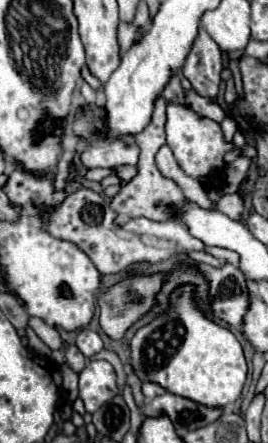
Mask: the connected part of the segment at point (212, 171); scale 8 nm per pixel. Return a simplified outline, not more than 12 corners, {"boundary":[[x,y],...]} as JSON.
{"boundary":[[167,103],[165,135],[179,167],[221,191],[221,125]]}

